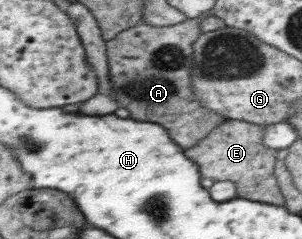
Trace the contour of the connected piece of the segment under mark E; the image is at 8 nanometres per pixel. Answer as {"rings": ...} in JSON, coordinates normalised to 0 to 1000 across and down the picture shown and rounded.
{"rings":[[[748,498],[725,515],[719,540],[695,544],[649,611],[623,615],[613,644],[652,682],[669,745],[772,762],[788,828],[927,862],[944,833],[930,816],[917,732],[907,728],[921,628],[877,615],[868,598],[871,552],[874,531],[841,510]]]}

